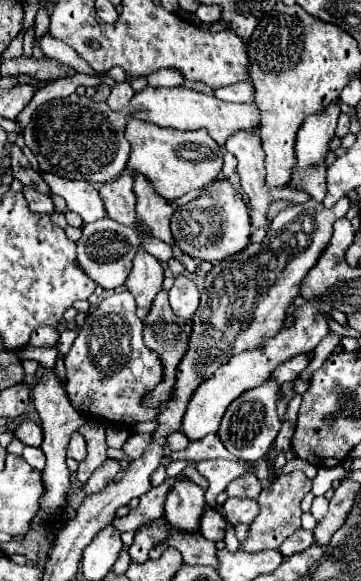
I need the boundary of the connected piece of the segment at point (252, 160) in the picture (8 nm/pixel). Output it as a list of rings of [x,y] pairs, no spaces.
[[[241,131],[241,133],[235,133],[233,137],[227,139],[227,151],[231,151],[237,157],[237,161],[239,161],[237,173],[241,177],[241,189],[249,197],[249,213],[251,213],[251,225],[253,227],[261,227],[261,229],[267,229],[269,227],[267,211],[269,211],[269,205],[273,205],[275,201],[287,200],[289,203],[299,204],[310,199],[309,195],[303,191],[294,191],[288,187],[267,187],[265,185],[263,149],[261,149],[261,139],[259,139],[259,133],[257,131],[249,131],[249,133]]]

